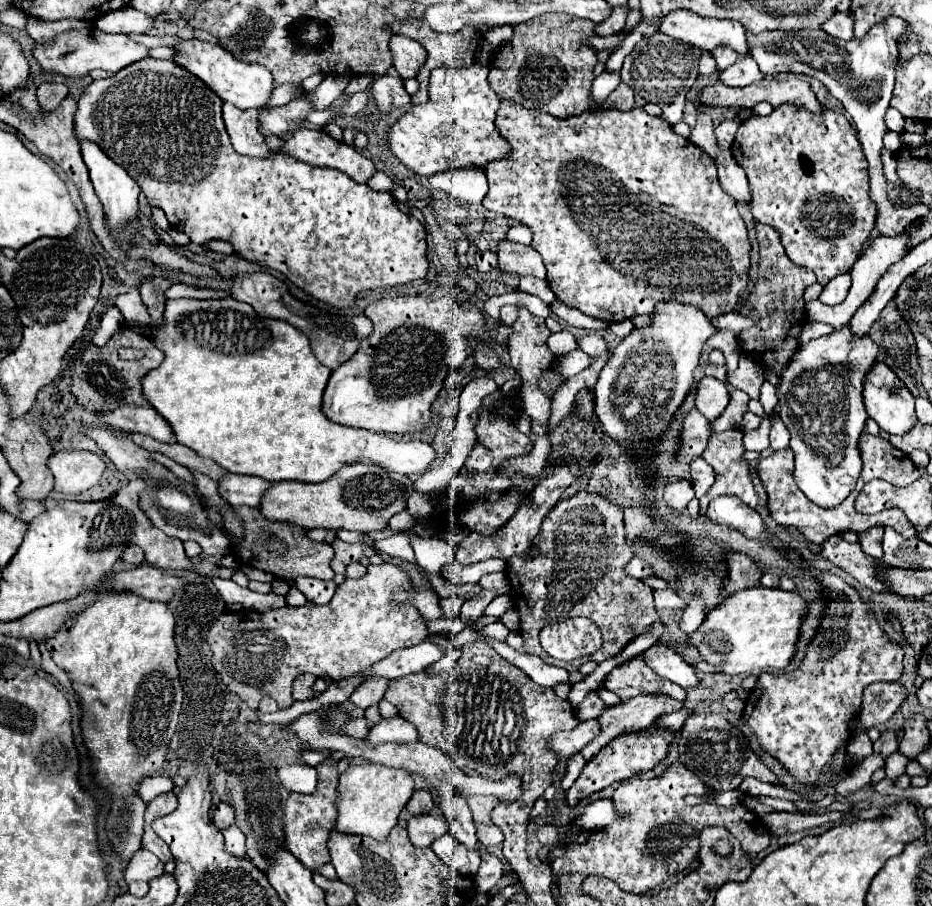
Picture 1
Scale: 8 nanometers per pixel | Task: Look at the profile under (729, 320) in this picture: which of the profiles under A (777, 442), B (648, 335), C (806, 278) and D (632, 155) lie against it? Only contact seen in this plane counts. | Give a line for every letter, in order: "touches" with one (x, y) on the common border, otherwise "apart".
A: apart
B: touches (713, 326)
C: touches (746, 316)
D: touches (724, 313)

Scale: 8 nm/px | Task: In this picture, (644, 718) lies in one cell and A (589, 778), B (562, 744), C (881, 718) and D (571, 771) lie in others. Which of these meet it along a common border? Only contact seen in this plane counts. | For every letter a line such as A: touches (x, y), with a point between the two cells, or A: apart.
A: touches (613, 740)
B: touches (593, 738)
C: apart
D: touches (583, 756)

